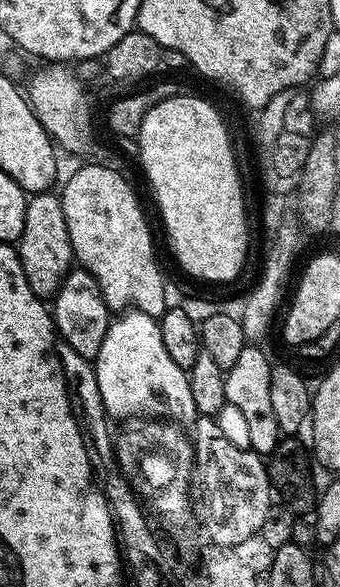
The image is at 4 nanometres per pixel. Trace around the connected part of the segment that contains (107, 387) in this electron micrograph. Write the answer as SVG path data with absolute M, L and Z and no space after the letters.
M126 311L115 316L92 364L96 383L100 383L102 402L111 418L169 419L174 423L190 423L199 416L187 370L168 355L157 320L147 313Z

